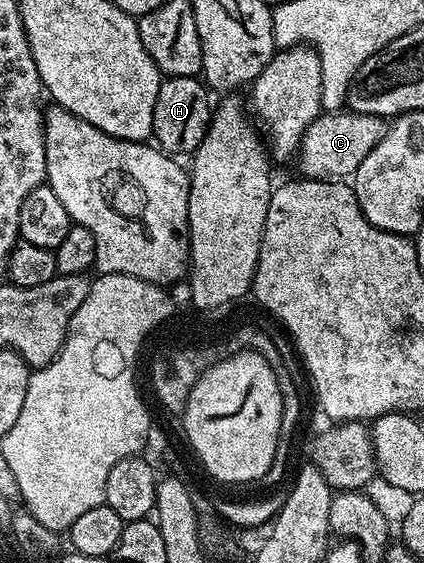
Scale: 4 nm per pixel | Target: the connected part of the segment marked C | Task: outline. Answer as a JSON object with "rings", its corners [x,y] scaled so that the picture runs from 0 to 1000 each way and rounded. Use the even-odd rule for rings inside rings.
{"rings":[[[762,199],[717,234],[698,290],[731,320],[816,320],[858,291],[858,277],[910,240],[913,211],[833,199]]]}

